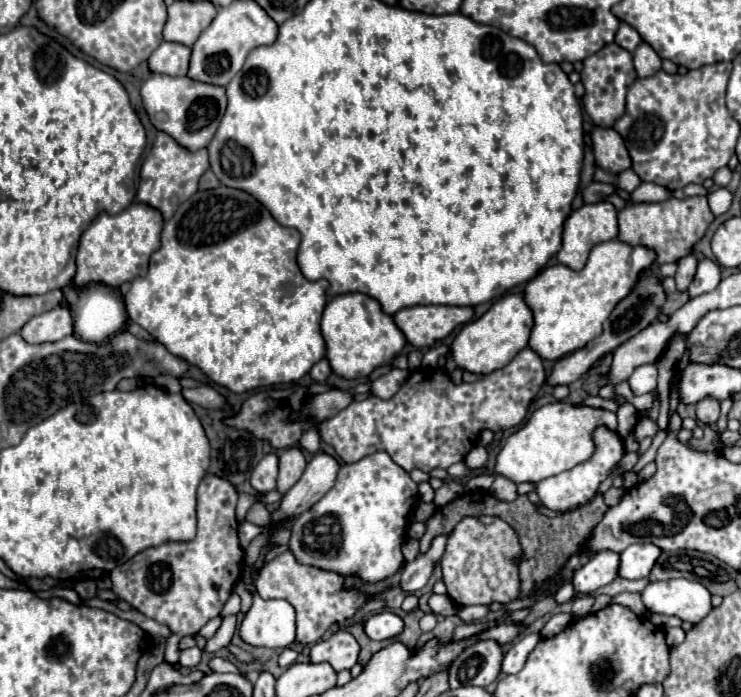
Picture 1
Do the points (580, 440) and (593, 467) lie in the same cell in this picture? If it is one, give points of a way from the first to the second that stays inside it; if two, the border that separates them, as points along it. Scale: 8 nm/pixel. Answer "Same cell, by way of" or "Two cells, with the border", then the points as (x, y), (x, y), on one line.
Two cells, with the border (540, 483), (540, 480), (557, 476), (560, 472), (565, 472), (570, 470), (570, 468), (575, 468), (578, 464), (584, 463), (595, 452), (597, 442)

